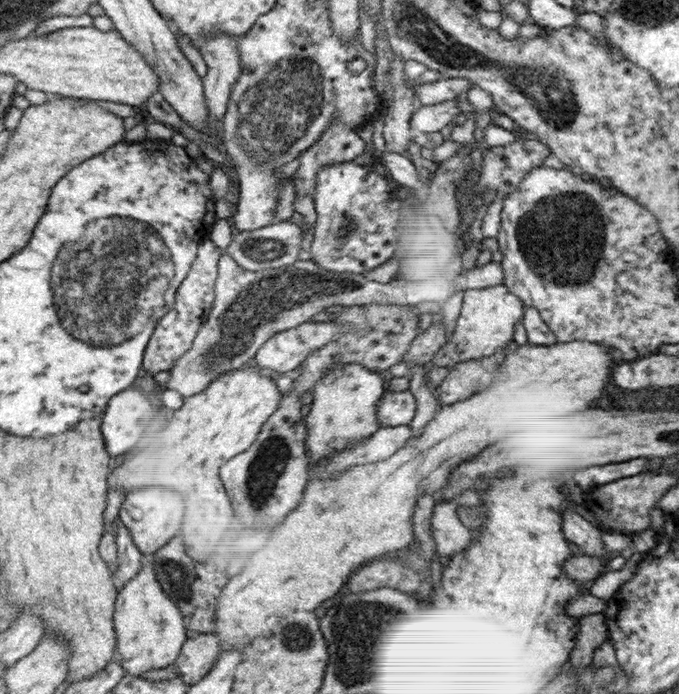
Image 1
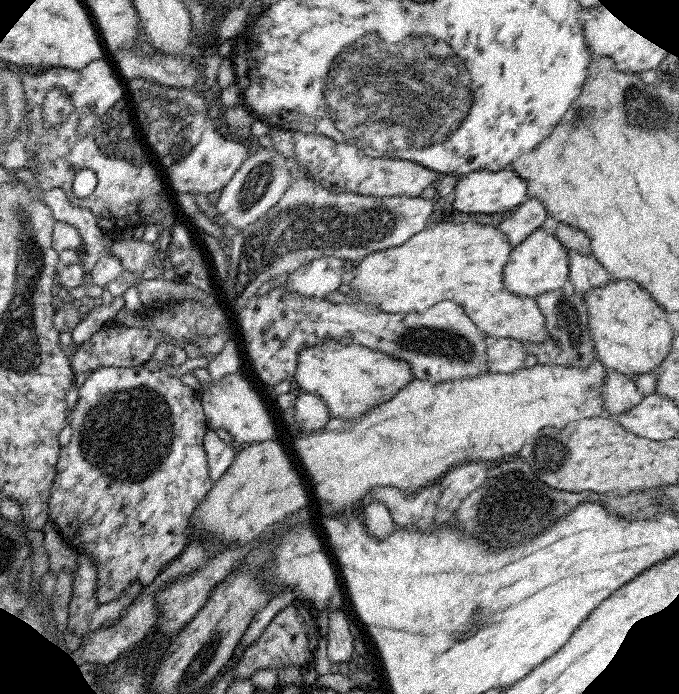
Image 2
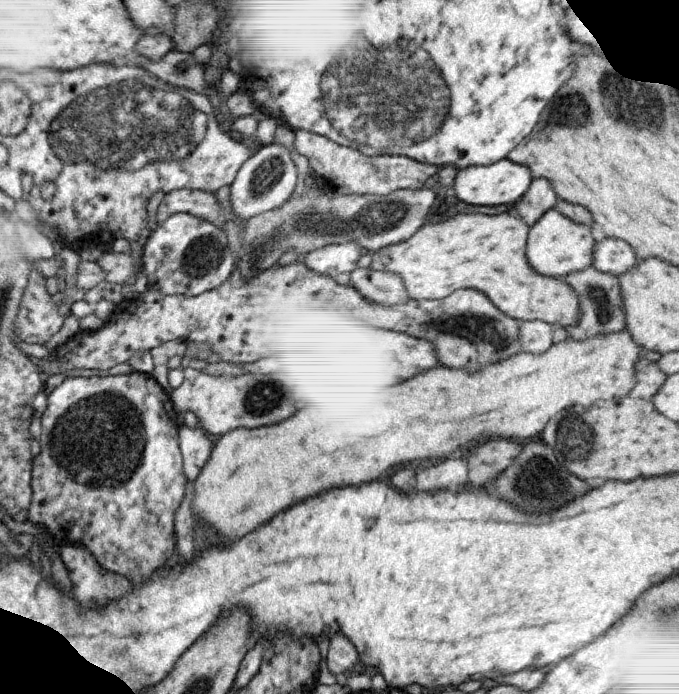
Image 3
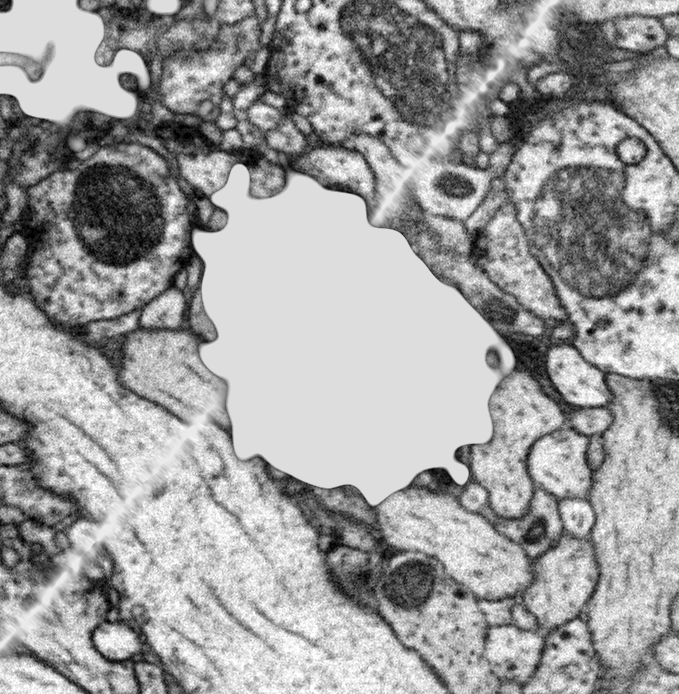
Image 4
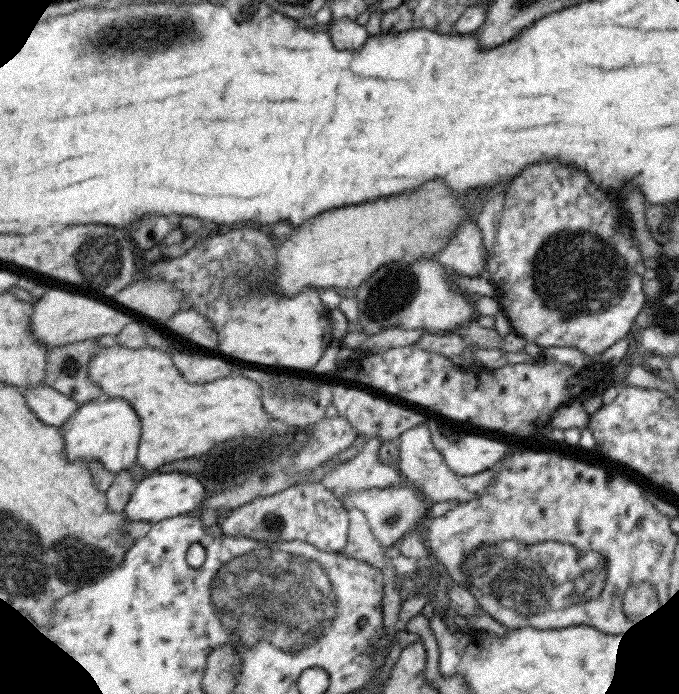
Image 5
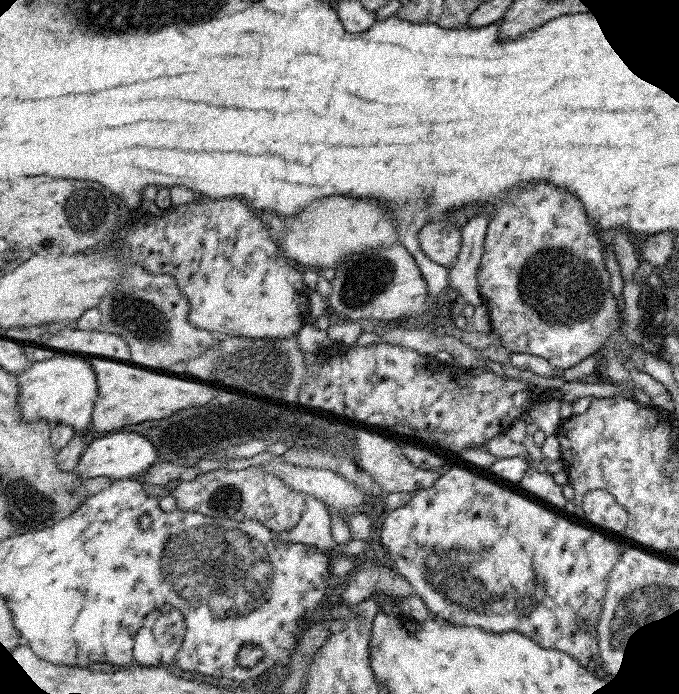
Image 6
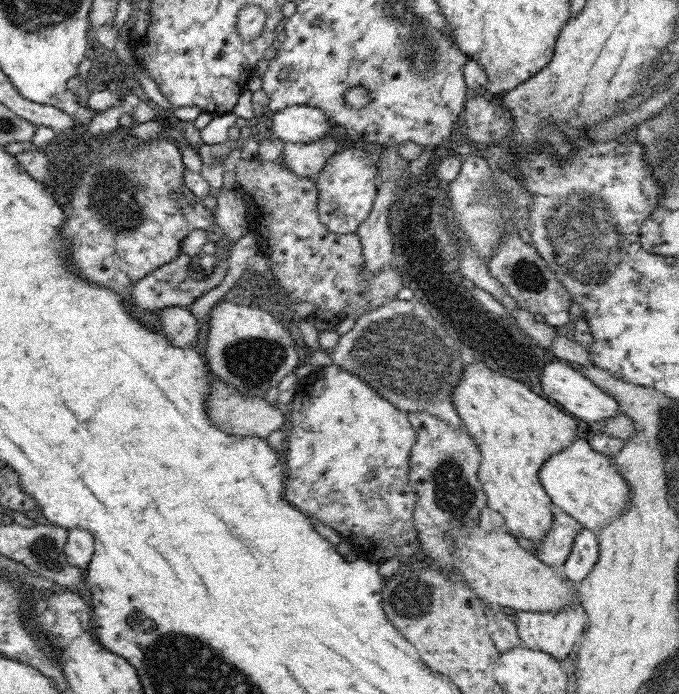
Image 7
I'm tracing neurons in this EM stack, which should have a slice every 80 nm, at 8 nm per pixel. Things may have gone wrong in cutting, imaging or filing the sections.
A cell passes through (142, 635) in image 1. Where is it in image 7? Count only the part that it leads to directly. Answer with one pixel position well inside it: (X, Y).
(558, 634)

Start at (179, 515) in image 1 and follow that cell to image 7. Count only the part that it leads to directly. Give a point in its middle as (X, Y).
(585, 485)

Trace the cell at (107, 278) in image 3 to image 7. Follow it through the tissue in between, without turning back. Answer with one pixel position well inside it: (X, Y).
(308, 159)

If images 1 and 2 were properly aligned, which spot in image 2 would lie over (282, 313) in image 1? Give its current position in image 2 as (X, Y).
(284, 256)

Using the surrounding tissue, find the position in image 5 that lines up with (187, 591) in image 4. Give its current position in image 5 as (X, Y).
(239, 77)

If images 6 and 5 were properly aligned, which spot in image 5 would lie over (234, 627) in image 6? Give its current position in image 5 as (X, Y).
(294, 657)

